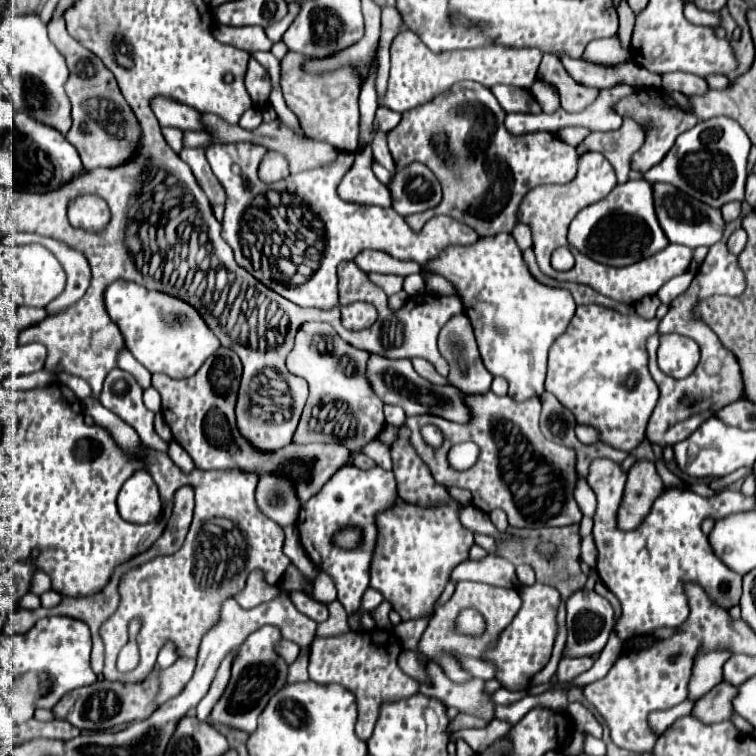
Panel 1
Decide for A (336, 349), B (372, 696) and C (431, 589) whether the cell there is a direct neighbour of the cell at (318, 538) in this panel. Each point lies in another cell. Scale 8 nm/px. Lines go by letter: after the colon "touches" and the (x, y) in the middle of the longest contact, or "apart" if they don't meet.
A: touches (363, 468)
B: touches (368, 630)
C: touches (377, 538)

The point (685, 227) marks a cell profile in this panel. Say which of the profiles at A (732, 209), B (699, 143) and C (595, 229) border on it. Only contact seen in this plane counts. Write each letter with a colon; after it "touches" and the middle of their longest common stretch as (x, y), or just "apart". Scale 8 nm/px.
A: touches (722, 216)
B: touches (687, 194)
C: touches (657, 217)

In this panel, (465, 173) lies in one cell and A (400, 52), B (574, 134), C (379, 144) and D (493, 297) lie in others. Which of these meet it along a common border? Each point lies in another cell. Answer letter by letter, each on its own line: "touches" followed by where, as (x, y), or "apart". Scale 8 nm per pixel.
A: touches (446, 90)
B: touches (565, 141)
C: touches (390, 152)
D: touches (495, 235)

